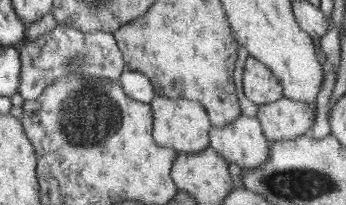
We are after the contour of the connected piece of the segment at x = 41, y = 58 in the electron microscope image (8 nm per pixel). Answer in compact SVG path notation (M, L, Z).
M58 24L33 42L24 43L20 51L23 63L20 94L27 101L38 99L48 86L55 85L59 78L74 71L78 71L89 80L110 79L112 83L119 83L122 74L128 69L128 63L123 58L115 34L101 31L85 32L68 24Z

